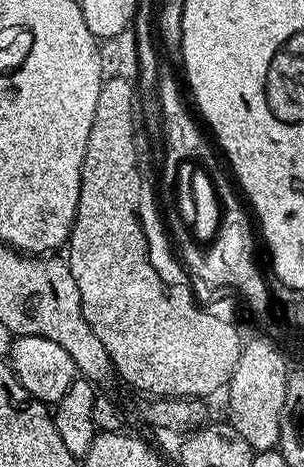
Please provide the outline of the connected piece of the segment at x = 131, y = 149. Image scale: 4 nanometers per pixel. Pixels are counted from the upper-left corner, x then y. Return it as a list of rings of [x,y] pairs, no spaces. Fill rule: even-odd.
[[[108,77],[103,80],[100,87],[100,99],[96,103],[96,119],[92,119],[92,131],[88,131],[88,147],[84,155],[84,167],[82,168],[82,182],[80,183],[80,199],[74,225],[70,228],[70,239],[68,242],[68,260],[72,279],[76,279],[76,287],[80,287],[80,303],[84,311],[84,319],[88,319],[88,327],[96,331],[96,339],[104,343],[104,351],[114,364],[114,372],[119,378],[122,377],[134,389],[139,389],[142,395],[150,397],[196,397],[199,399],[209,398],[209,393],[214,393],[218,388],[229,386],[230,376],[234,373],[236,363],[242,354],[244,337],[238,334],[236,323],[236,307],[230,299],[218,299],[211,303],[210,313],[200,309],[194,299],[192,289],[188,283],[188,277],[181,265],[178,264],[167,233],[167,228],[158,209],[156,201],[156,189],[158,190],[159,176],[156,167],[152,165],[151,157],[138,147],[138,143],[144,143],[148,135],[142,123],[142,115],[138,111],[136,101],[136,85],[129,77]]]

